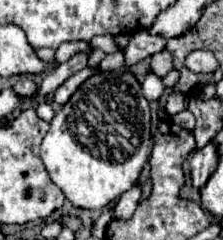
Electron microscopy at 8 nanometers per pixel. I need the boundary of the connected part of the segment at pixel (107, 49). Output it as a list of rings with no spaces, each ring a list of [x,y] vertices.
[[[98,35],[90,40],[90,45],[94,49],[102,49],[104,53],[112,53],[112,51],[118,49],[118,47],[114,47],[112,41],[114,39],[112,39],[111,35]]]

